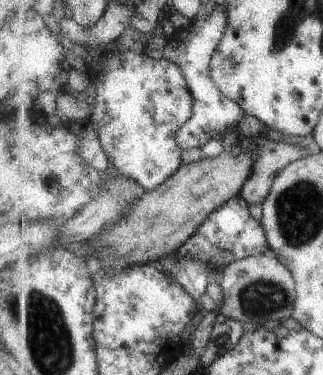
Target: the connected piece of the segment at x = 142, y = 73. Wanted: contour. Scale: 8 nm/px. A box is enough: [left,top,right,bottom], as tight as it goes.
[87,43,193,190]

